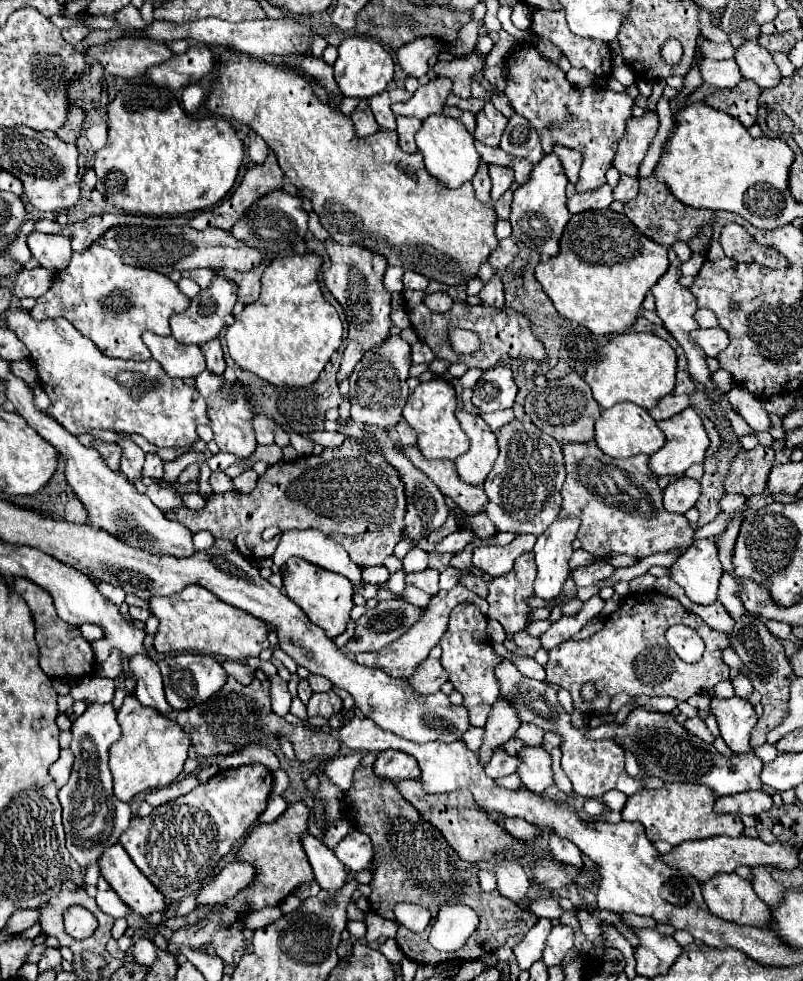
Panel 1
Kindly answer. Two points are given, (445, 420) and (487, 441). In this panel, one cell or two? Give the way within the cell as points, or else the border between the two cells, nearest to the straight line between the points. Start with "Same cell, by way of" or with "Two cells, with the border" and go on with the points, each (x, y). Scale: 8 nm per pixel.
Two cells, with the border (454, 461), (459, 456), (466, 454), (470, 448), (469, 437), (456, 417), (455, 412), (457, 409)

